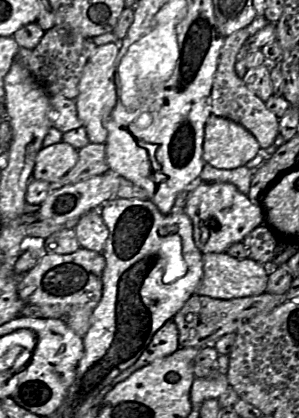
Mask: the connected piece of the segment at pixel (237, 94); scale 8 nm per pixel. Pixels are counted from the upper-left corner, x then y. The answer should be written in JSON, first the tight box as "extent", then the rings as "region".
{"extent":[210,27,279,149],"region":[[[246,27],[225,38],[213,78],[210,94],[210,110],[216,116],[232,120],[243,126],[257,139],[260,148],[266,149],[279,134],[279,118],[266,108],[265,102],[246,86],[243,79],[238,77],[235,71],[237,54],[249,36]]]}

